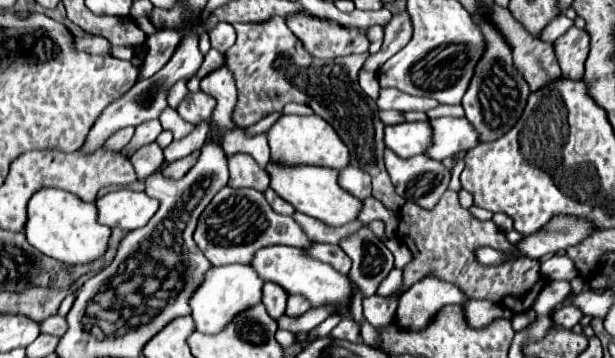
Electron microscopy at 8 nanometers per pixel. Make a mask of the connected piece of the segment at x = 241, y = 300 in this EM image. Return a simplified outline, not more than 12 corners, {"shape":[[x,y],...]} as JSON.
{"shape":[[250,265],[212,267],[190,297],[200,333],[260,303]]}

